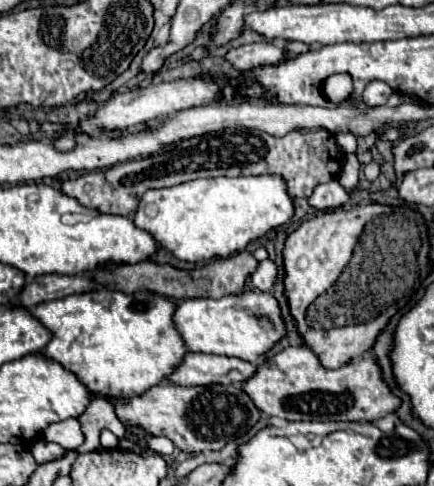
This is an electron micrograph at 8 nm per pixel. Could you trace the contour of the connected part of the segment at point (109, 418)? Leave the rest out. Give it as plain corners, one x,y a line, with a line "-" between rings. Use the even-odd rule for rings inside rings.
93,396
91,404
87,406
85,414
81,414
79,422
81,422
81,428
85,430
85,442
83,442
81,448
77,448
77,452
81,452
81,454
93,452
93,450
101,448
101,444
99,444
99,432
103,428
111,430
119,438
125,436
125,428
119,422
119,418
115,416
115,406
107,398

